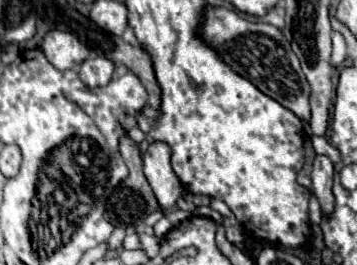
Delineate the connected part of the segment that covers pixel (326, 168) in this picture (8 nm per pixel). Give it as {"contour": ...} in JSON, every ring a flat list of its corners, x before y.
{"contour":[[325,155,315,157,311,181,313,181,313,191,315,191,315,195,321,203,323,213,331,213,333,211,333,193,331,193,333,163,331,163,329,157,325,157]]}

